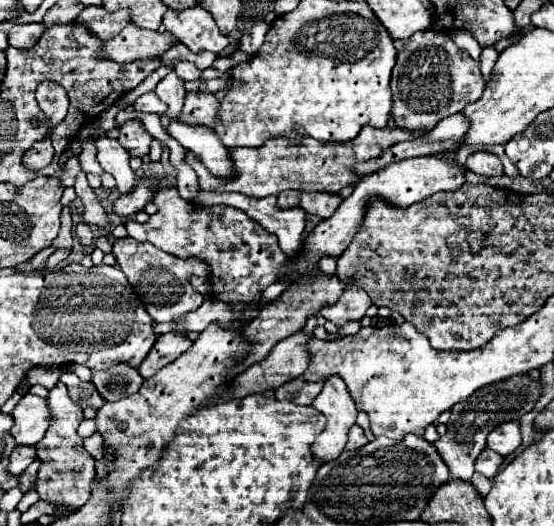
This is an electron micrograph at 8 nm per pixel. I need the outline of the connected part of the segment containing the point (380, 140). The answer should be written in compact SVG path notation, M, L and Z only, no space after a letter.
M361 128L357 138L349 142L319 142L311 136L301 136L299 140L291 140L285 136L273 136L265 140L263 146L259 148L229 148L229 158L233 164L235 174L231 178L219 178L213 176L203 162L193 156L193 152L185 152L183 162L191 166L197 172L199 178L199 188L201 190L213 190L213 192L241 192L247 196L269 196L269 194L279 194L283 190L303 190L303 192L339 192L343 186L355 184L359 178L353 172L353 166L357 160L369 160L381 154L383 148L393 146L395 142L401 140L411 140L407 132L401 132L401 128Z

